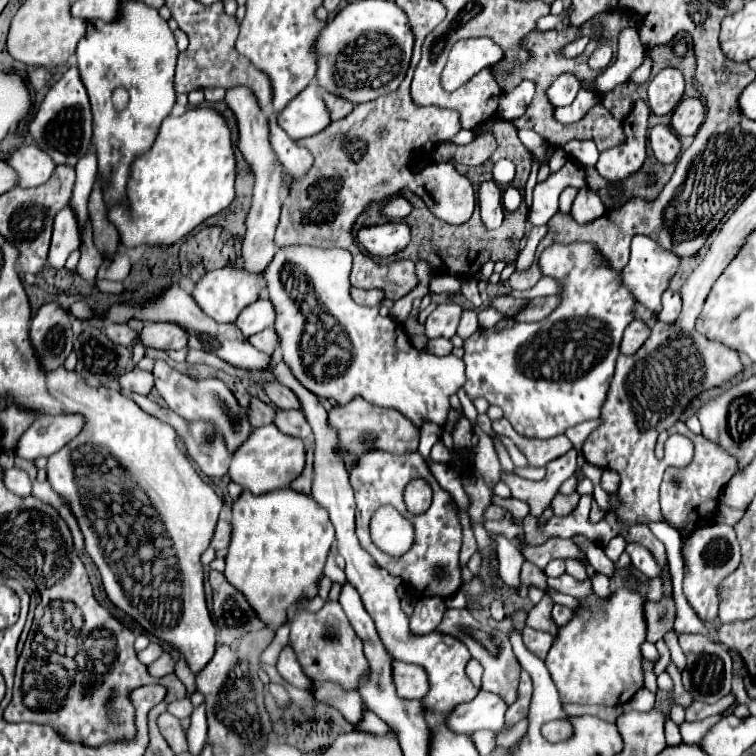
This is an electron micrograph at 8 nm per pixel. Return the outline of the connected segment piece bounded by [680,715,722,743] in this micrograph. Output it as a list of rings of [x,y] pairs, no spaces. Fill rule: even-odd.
[[[712,715],[712,717],[706,717],[702,721],[694,721],[694,723],[688,723],[684,721],[680,725],[680,733],[682,733],[682,741],[684,743],[700,743],[706,733],[722,719],[722,715]]]

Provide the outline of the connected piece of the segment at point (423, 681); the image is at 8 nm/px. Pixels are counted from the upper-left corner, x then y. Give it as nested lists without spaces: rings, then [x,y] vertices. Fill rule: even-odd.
[[[394,661],[394,685],[402,699],[422,699],[430,691],[430,681],[426,671],[418,665]]]

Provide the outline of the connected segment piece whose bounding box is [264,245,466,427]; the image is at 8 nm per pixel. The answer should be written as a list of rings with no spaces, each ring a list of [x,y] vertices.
[[[288,247],[278,249],[272,263],[268,265],[264,279],[268,287],[270,301],[276,307],[276,333],[280,337],[280,349],[286,365],[292,369],[294,377],[310,389],[314,395],[324,399],[334,399],[338,405],[348,403],[354,395],[380,407],[394,407],[406,415],[414,425],[420,427],[422,419],[430,419],[436,425],[444,425],[446,413],[450,409],[448,397],[464,385],[464,361],[446,355],[438,357],[432,353],[418,351],[396,319],[380,317],[378,307],[360,307],[350,297],[350,269],[352,257],[346,249],[318,249],[318,247]]]

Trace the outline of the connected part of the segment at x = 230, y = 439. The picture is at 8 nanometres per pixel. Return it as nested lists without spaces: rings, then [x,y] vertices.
[[[156,359],[154,363],[154,383],[160,397],[166,401],[168,409],[180,415],[186,421],[210,421],[216,425],[218,435],[224,439],[230,453],[242,445],[250,433],[252,425],[250,419],[246,419],[246,409],[242,409],[234,397],[234,393],[228,389],[228,385],[220,379],[194,379],[186,373],[180,373],[178,369],[170,367],[164,359]]]

